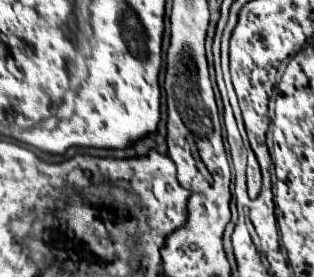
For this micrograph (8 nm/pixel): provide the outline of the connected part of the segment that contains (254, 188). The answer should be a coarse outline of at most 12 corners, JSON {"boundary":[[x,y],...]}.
{"boundary":[[262,174],[248,176],[248,196],[254,200],[262,186]]}

